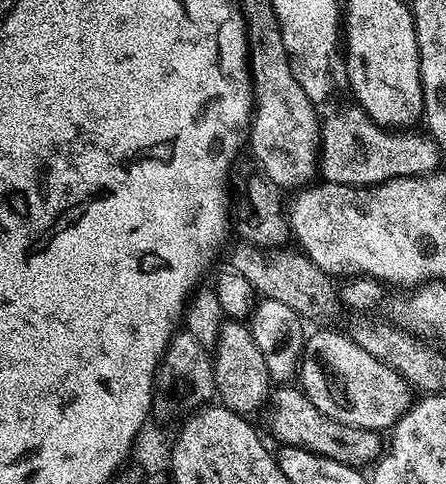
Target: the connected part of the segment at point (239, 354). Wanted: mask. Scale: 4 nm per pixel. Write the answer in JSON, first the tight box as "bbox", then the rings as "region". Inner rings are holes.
{"bbox":[213,320,273,416],"region":[[[239,320],[224,321],[220,328],[219,341],[213,347],[213,363],[215,393],[218,401],[227,409],[234,414],[252,416],[251,414],[257,413],[263,405],[268,405],[273,383],[269,368],[265,364],[265,356],[261,356],[261,348],[257,348],[251,335],[250,325]]]}

